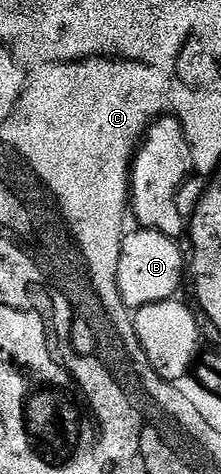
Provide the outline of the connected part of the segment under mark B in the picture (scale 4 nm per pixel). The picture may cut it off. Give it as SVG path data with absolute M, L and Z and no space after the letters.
M130 215L123 217L114 237L117 239L116 283L121 303L129 311L137 311L141 306L170 300L184 274L183 257L190 256L190 253L186 249L177 249L173 238L166 236L158 226L135 220Z

